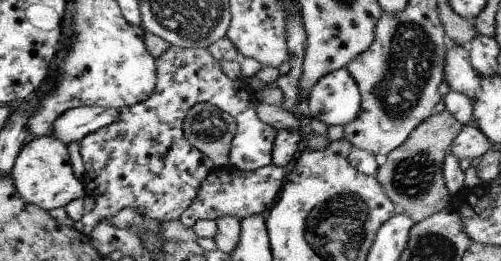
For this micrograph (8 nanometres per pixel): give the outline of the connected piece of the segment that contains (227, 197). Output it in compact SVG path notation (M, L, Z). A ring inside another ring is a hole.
M268 165L253 171L242 172L235 167L214 168L201 184L192 204L179 218L185 227L193 227L199 220L215 221L222 217L234 217L241 221L252 215L261 215L274 204L276 196L284 187L286 175L282 167Z

